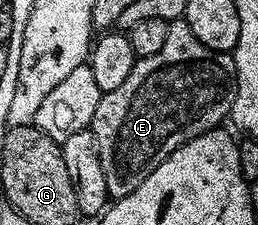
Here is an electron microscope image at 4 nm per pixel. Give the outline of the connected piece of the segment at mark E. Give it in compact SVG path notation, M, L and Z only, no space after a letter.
M169 28L166 32L166 41L159 52L154 52L154 56L146 56L145 58L137 58L134 68L130 72L130 76L126 76L124 83L118 88L101 93L98 108L94 108L94 116L92 117L91 132L94 140L98 144L98 156L102 160L102 172L106 172L106 192L109 199L125 198L130 196L130 192L134 192L134 188L138 188L138 184L142 184L142 180L146 180L146 176L150 176L150 172L154 172L154 168L158 168L158 164L162 164L162 160L166 160L166 156L170 156L170 152L174 152L184 142L189 142L194 136L204 134L208 130L215 130L221 125L220 122L229 117L232 113L232 101L236 95L236 65L232 59L231 53L223 54L217 50L206 48L206 44L202 44L193 34L188 33L187 29L180 28L180 31Z

